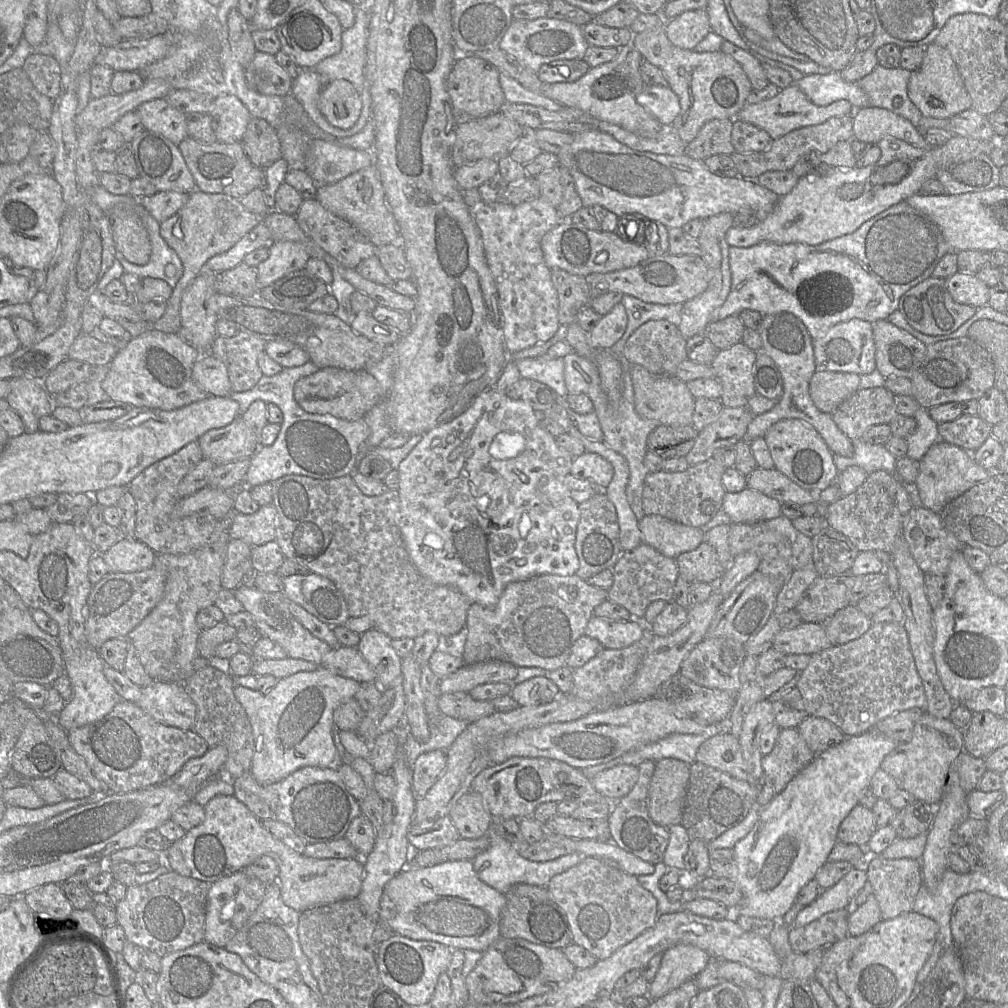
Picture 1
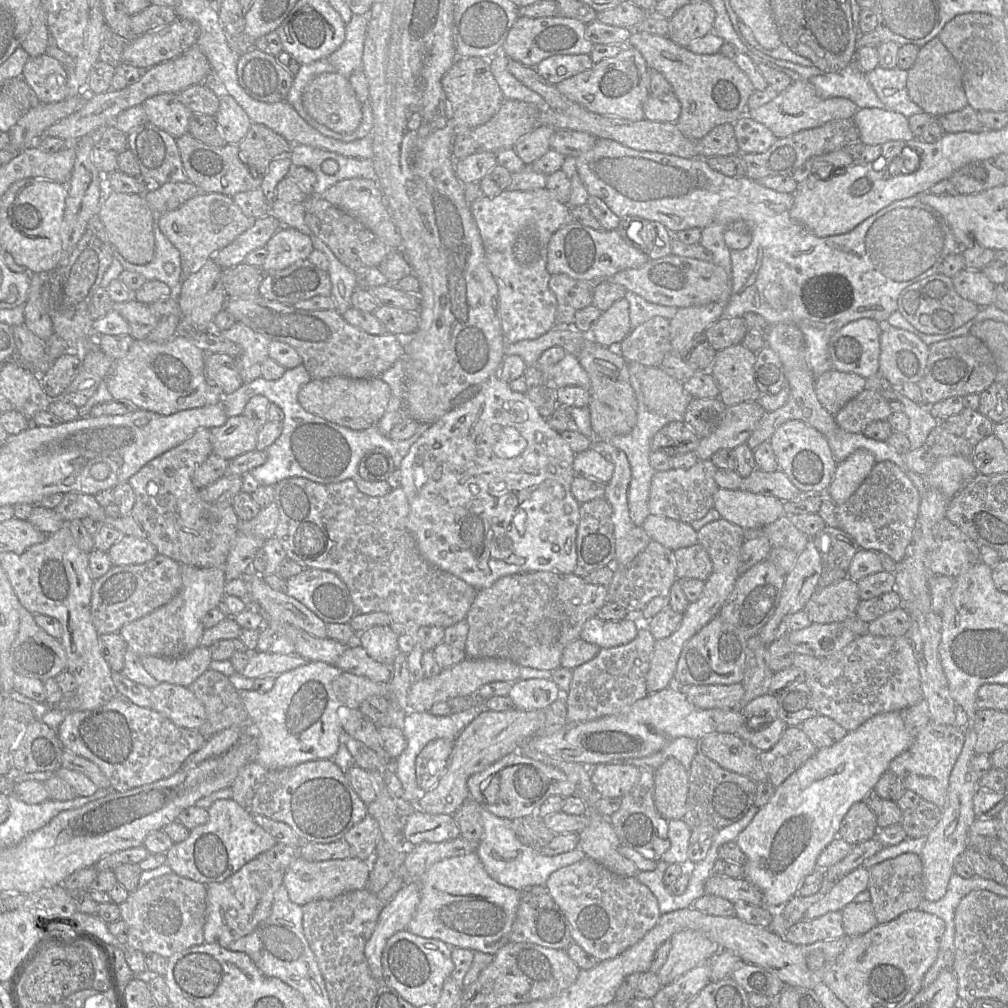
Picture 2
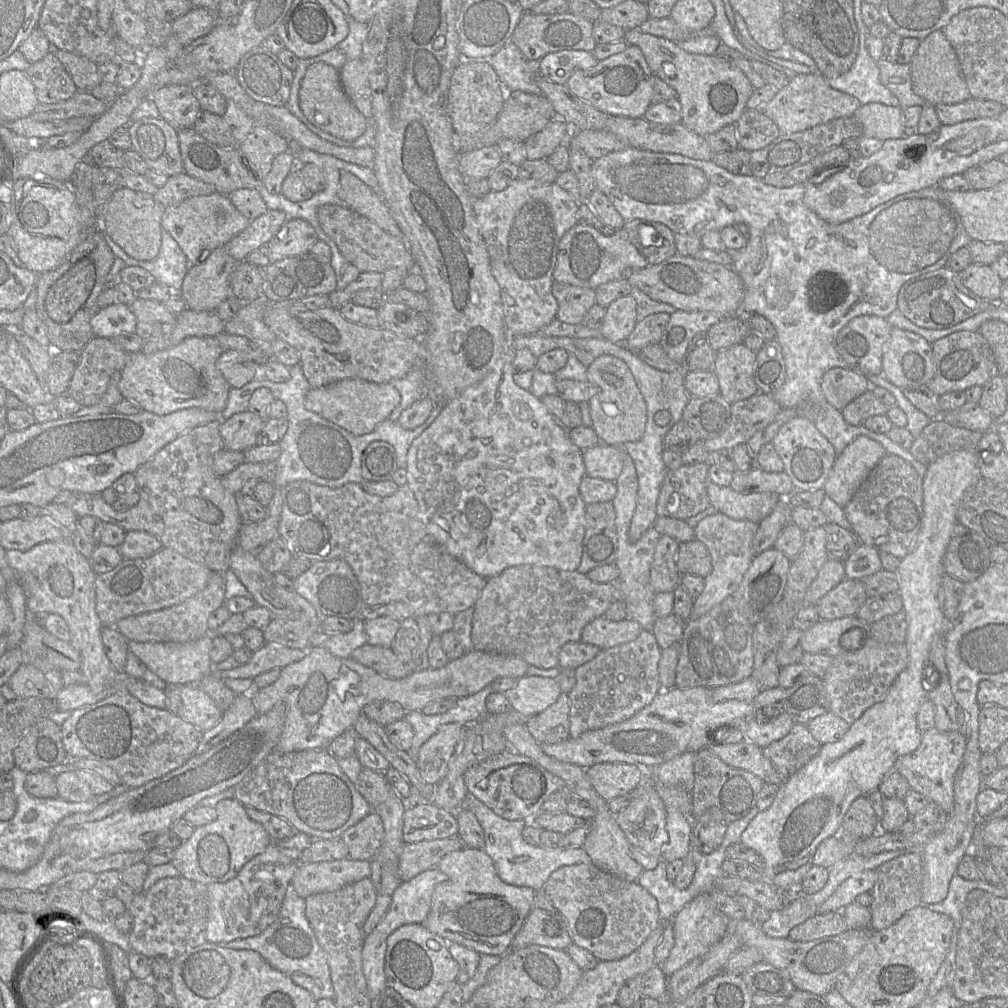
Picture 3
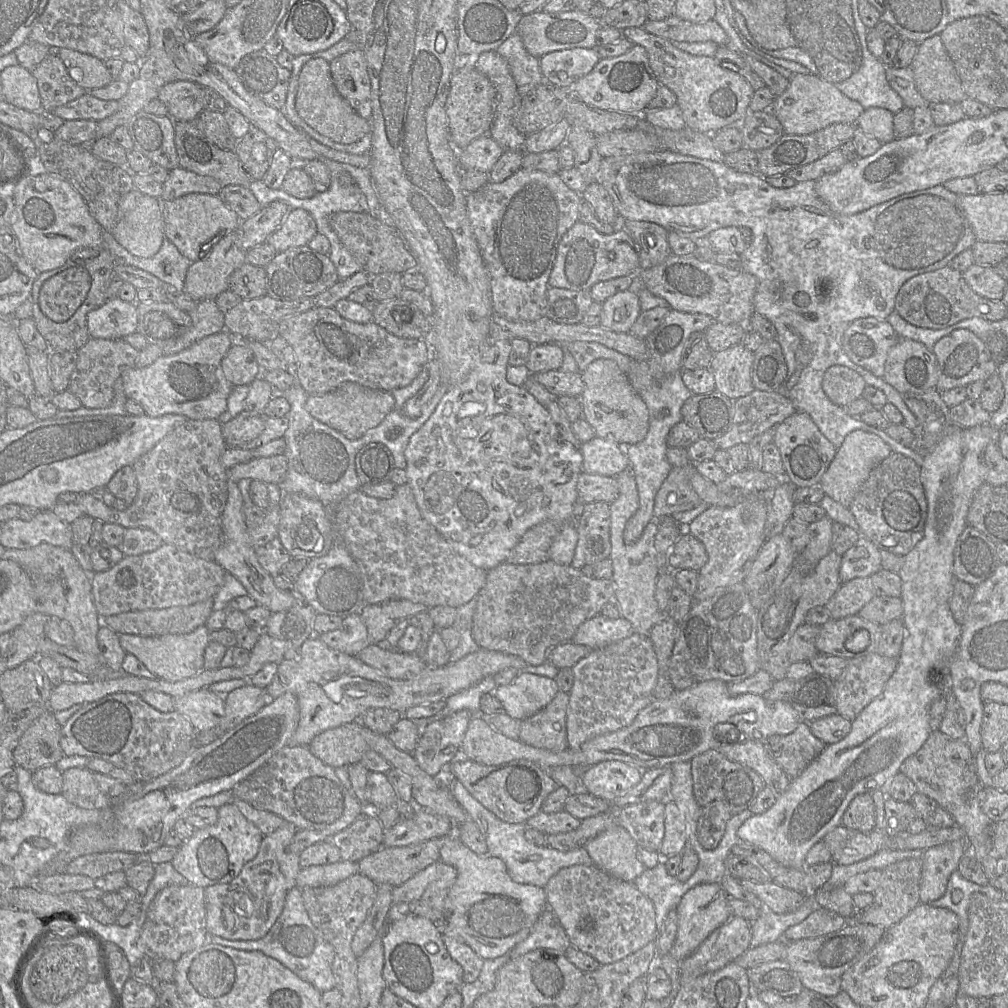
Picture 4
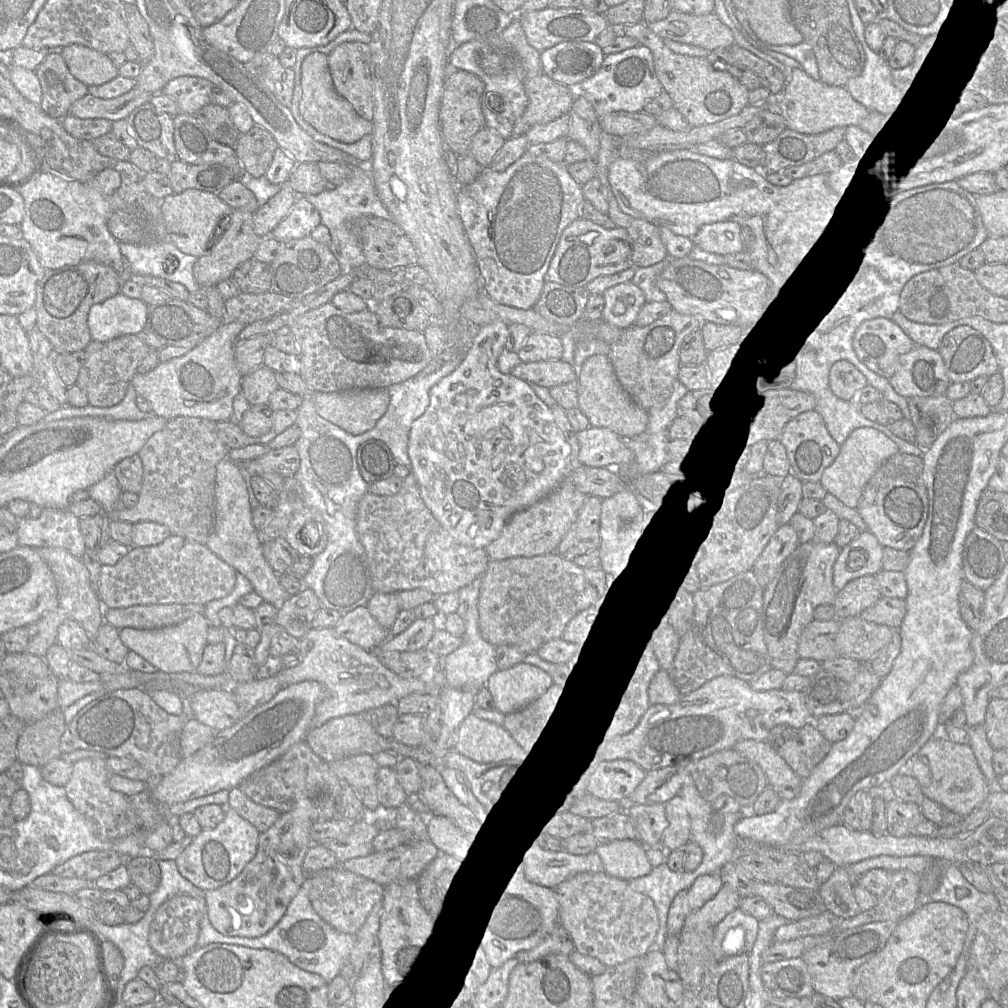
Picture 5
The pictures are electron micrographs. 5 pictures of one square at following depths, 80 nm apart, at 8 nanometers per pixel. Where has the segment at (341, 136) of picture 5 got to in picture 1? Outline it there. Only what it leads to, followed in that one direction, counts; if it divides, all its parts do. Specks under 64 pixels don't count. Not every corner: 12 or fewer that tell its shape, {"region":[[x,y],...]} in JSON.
{"region":[[349,81],[323,87],[317,106],[332,126],[349,129],[361,114]]}

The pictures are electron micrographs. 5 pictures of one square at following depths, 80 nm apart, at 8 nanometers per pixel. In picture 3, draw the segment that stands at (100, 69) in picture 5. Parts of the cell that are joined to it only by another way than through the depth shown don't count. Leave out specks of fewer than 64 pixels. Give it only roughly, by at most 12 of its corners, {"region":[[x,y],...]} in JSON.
{"region":[[61,49],[54,54],[79,91],[101,84],[96,63]]}

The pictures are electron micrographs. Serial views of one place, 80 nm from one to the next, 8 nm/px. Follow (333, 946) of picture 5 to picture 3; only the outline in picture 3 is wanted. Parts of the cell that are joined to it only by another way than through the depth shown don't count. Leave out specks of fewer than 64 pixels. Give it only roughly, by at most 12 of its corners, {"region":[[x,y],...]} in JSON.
{"region":[[287,887],[256,936],[218,945],[254,950],[316,1001],[335,999],[327,955]]}

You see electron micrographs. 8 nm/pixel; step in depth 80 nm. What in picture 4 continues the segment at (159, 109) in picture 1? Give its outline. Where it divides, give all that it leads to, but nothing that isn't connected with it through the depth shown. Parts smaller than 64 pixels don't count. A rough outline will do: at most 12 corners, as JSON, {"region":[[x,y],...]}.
{"region":[[170,82],[157,98],[174,122],[192,122],[204,110],[203,87]]}

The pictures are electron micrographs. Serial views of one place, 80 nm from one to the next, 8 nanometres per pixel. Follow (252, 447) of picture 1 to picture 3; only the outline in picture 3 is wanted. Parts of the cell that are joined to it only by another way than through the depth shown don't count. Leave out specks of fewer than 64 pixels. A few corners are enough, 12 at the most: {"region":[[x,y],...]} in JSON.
{"region":[[247,410],[221,421],[223,449],[257,445],[265,421]]}

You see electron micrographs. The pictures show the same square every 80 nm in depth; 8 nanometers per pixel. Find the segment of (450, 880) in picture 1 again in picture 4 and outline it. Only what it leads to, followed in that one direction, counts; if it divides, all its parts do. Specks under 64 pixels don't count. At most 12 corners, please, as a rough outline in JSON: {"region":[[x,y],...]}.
{"region":[[455,834],[440,861],[457,877],[438,927],[484,960],[527,938],[545,890]]}

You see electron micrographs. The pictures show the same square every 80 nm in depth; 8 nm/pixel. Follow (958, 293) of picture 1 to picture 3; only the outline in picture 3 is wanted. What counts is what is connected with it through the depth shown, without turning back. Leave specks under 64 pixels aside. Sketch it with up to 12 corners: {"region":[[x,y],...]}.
{"region":[[970,263],[959,272],[975,295],[998,303],[1002,280],[990,265]]}

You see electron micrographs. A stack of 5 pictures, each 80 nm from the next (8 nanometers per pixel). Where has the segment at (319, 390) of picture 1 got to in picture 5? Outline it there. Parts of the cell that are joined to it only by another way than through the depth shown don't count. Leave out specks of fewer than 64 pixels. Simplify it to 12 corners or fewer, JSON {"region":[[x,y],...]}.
{"region":[[387,389],[313,393],[317,413],[352,435],[388,409]]}

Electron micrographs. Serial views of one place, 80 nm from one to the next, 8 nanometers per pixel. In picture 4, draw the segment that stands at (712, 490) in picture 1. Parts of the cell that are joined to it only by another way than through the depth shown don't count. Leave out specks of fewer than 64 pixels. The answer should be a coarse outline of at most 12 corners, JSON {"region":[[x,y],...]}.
{"region":[[695,466],[672,468],[654,499],[654,518],[702,502],[690,482]]}

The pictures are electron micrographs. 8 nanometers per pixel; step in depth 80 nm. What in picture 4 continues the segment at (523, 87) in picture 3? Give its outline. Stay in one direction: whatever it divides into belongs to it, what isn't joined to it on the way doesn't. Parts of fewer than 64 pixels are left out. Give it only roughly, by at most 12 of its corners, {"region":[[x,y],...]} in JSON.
{"region":[[517,32],[495,51],[517,86],[545,82],[539,58]]}

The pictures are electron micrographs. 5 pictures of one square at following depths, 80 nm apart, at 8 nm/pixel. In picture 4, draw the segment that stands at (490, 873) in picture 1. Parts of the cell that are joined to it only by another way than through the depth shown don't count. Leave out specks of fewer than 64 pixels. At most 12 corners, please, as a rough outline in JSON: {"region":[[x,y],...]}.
{"region":[[460,781],[447,788],[513,881],[543,888],[563,868],[594,865],[583,846],[562,852],[526,840]]}

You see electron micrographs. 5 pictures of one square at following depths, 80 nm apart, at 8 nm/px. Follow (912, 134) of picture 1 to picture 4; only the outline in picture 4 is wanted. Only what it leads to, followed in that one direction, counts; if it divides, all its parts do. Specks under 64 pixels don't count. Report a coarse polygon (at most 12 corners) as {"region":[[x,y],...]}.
{"region":[[869,107],[856,126],[881,143],[893,140],[894,114]]}

